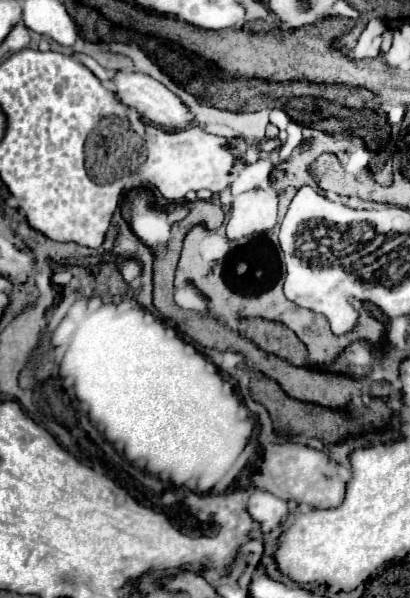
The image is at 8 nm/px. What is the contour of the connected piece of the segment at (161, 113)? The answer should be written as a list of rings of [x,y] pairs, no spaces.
[[[118,72],[112,82],[116,96],[124,104],[134,106],[146,120],[172,130],[180,130],[190,124],[186,106],[154,78],[146,74]]]

